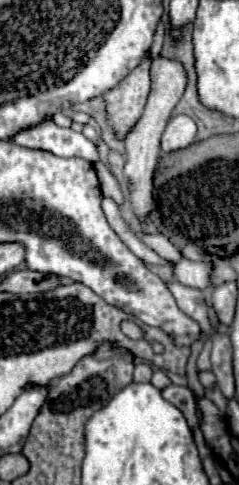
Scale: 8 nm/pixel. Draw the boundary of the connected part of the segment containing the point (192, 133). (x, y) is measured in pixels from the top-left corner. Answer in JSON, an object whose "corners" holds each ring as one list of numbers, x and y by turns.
{"corners":[[172,116,162,134,162,152,170,154,182,150,196,140,196,122,190,116]]}

